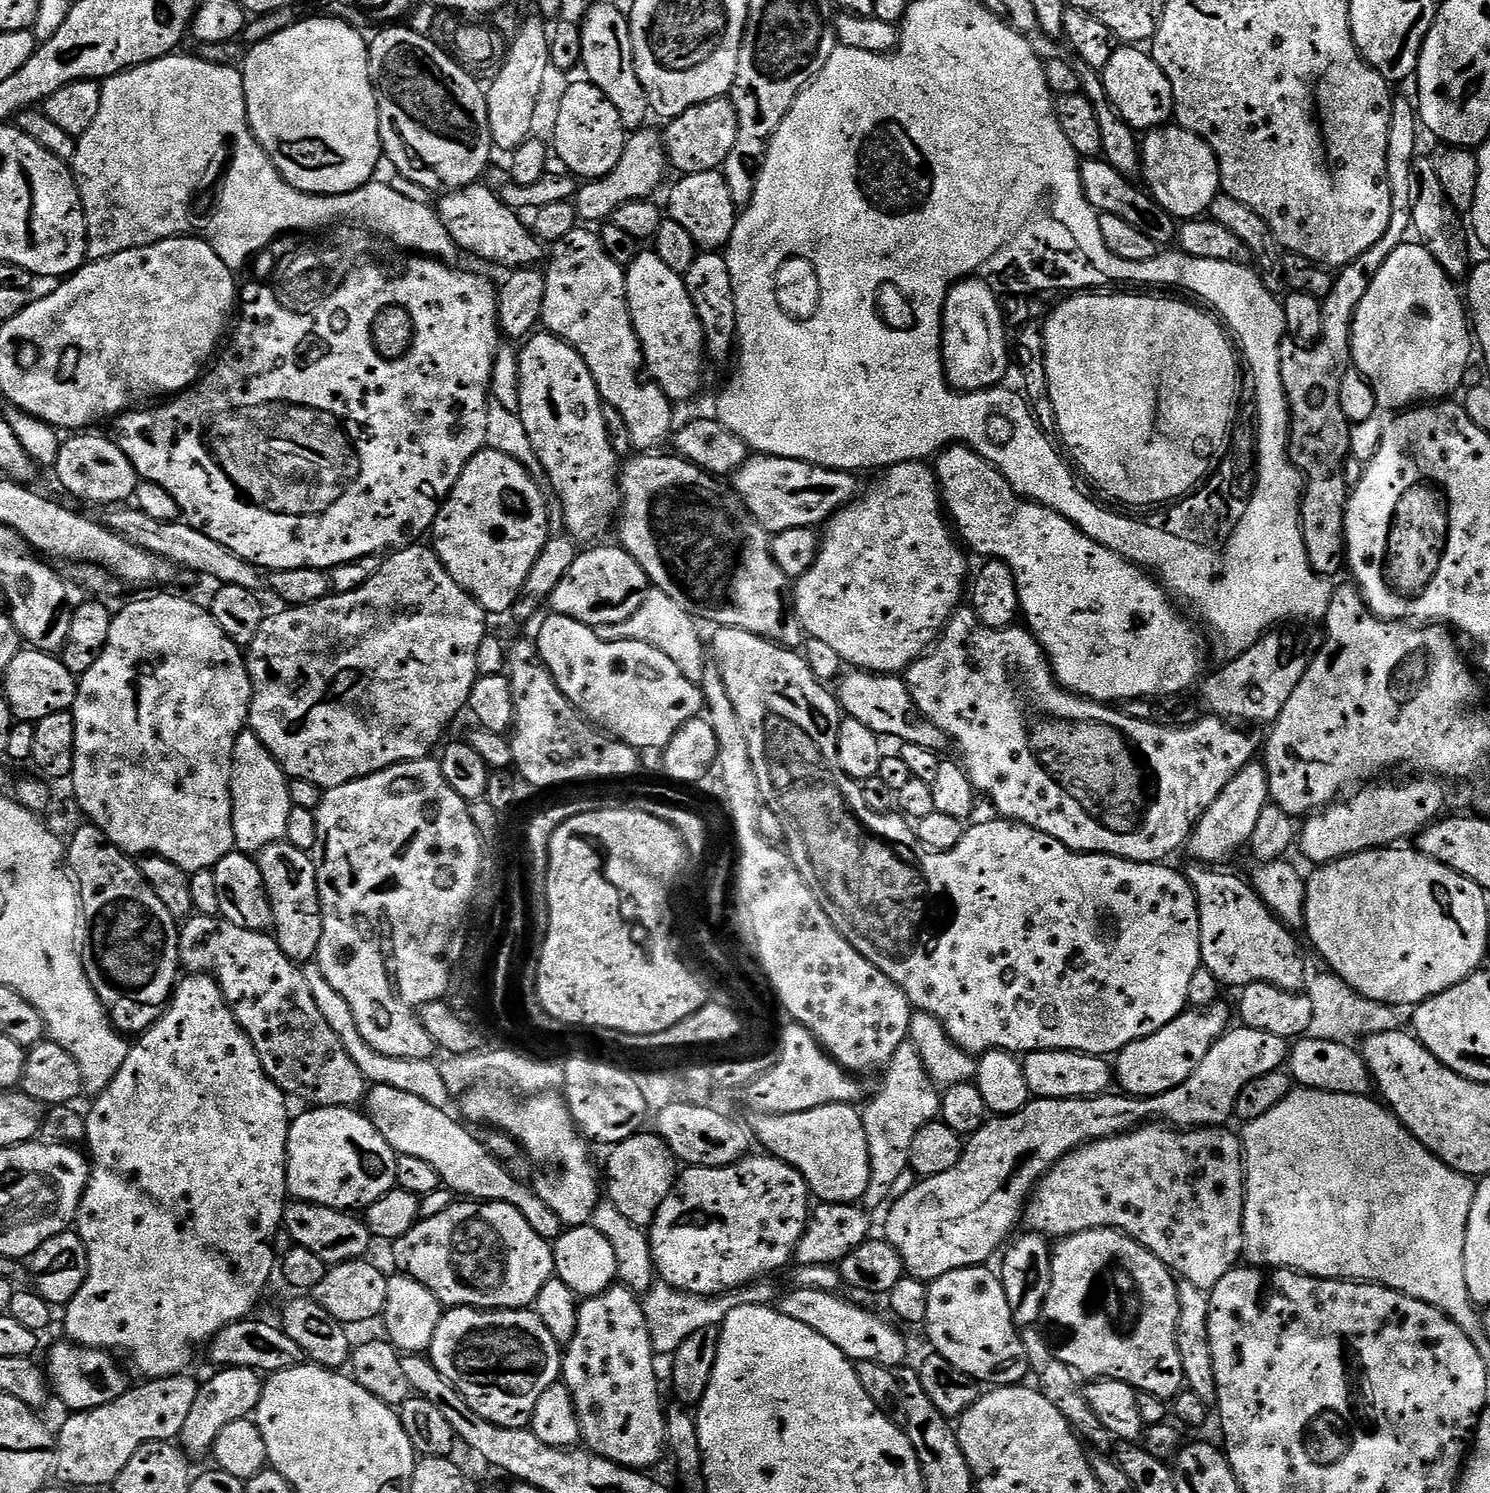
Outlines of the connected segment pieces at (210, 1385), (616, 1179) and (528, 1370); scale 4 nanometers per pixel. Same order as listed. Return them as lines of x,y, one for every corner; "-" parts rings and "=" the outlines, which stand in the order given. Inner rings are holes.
225,1368
200,1384
198,1394
194,1398
194,1406
190,1406
190,1415
186,1418
186,1426
182,1426
178,1440
185,1453
195,1458
211,1453
214,1442
222,1430
222,1426
230,1426
230,1422
251,1417
262,1398
264,1380
255,1368
=
641,1130
637,1134
626,1138
620,1144
611,1149
608,1156
608,1184
606,1180
606,1196
617,1207
618,1213
628,1218
632,1224
640,1229
647,1229
654,1222
662,1202
670,1194
670,1190
676,1184
678,1175
678,1161
668,1148
663,1138
657,1136
655,1131
=
531,1307
494,1308
491,1310
486,1308
448,1308
440,1317
438,1330
434,1330
430,1359
432,1365
459,1390
462,1398
466,1398
470,1410
474,1410
474,1414
482,1414
482,1418
486,1418
486,1422
497,1424
499,1428
529,1427
534,1410
538,1406
538,1398
542,1398
542,1394
546,1394
548,1387
557,1383
562,1376
562,1345
556,1341
554,1334
550,1334
550,1330
546,1330
546,1322
542,1322
542,1318
538,1318
538,1314

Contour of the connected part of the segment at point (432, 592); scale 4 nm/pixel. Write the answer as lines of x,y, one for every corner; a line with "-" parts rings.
417,542
406,548
393,551
381,563
378,574
370,578
358,590
329,594
324,599
313,604
297,604
285,607
285,612
277,616
269,615
262,622
254,642
247,645
246,663
248,677
252,683
252,705
248,711
250,730
270,750
270,754
284,769
285,776
292,780
314,782
314,786
323,788
337,788
346,782
354,782
358,778
366,778
370,774
378,774
395,764
410,762
411,760
426,760
445,739
444,731
452,724
452,719
468,708
468,699
478,679
478,646
482,646
482,638
486,634
484,607
478,603
442,566
431,547

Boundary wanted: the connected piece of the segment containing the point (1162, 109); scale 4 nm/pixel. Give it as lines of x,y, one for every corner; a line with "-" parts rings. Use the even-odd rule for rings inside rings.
1120,46
1104,64
1102,71
1104,89
1120,115
1120,119
1130,125
1133,130
1151,130
1167,125
1173,119
1176,103
1174,90
1170,86
1170,78
1162,74
1158,62
1152,60
1151,55
1140,46

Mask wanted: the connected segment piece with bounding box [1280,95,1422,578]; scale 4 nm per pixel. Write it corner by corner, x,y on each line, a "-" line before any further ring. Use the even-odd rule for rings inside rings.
1397,95
1392,101
1390,134
1386,134
1386,170
1392,195
1390,226
1386,226
1386,234
1382,234
1382,238
1378,238
1378,242
1374,242
1366,254
1358,254
1354,262
1339,269
1330,294
1322,302
1324,329
1319,340
1311,346
1305,346
1288,338
1280,348
1282,386
1286,390
1288,413
1292,419
1288,453
1296,469
1304,475
1300,525
1304,531
1310,566
1325,578
1335,577
1335,572
1339,568
1343,569
1346,564
1344,511
1348,509
1350,486
1343,477
1343,466
1350,457
1350,425
1346,414
1342,414
1342,405
1338,403
1338,389
1352,364
1352,323
1362,298
1366,298
1366,290
1370,290
1370,282
1374,282
1374,278
1378,278
1378,270
1382,270
1382,262
1386,262
1386,258
1390,258
1398,246
1405,244
1413,231
1410,174
1411,166
1418,158
1416,143
1420,140
1420,132
1422,125
1417,105

